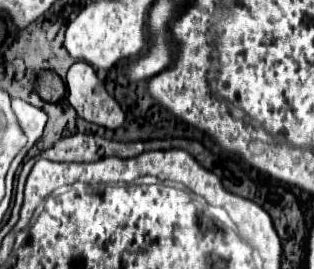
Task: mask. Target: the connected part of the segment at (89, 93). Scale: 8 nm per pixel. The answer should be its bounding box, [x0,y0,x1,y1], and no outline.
[67,62,125,128]

